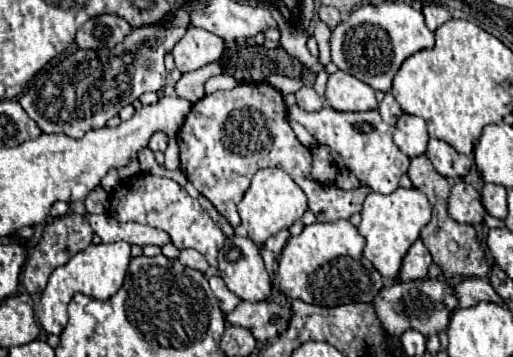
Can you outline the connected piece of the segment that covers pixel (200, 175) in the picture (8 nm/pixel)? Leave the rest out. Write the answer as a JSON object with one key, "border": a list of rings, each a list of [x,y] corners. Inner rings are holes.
{"border":[[[264,82],[240,84],[234,90],[218,90],[214,94],[206,94],[192,106],[184,126],[178,130],[178,146],[180,170],[184,176],[202,196],[214,204],[214,208],[232,226],[240,224],[236,204],[242,200],[252,176],[260,168],[284,168],[290,178],[304,190],[308,208],[316,214],[318,222],[350,218],[354,212],[362,210],[362,202],[370,192],[366,186],[350,192],[342,192],[336,186],[324,188],[310,176],[312,154],[296,140],[290,124],[286,122],[282,94]]]}

